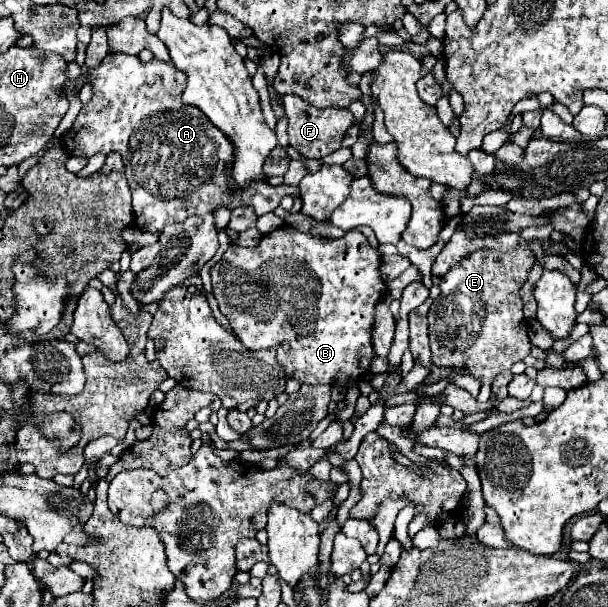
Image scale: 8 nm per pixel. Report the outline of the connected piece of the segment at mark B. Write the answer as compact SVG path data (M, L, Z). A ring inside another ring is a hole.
M281 226L265 234L255 248L231 244L223 254L223 260L211 268L211 280L213 294L223 308L223 314L229 318L235 336L247 350L275 348L283 354L283 370L287 370L287 378L301 384L337 386L339 374L347 374L349 380L359 382L369 372L375 358L371 340L375 304L387 292L379 268L381 254L357 230L333 240L303 234L293 226ZM285 342L289 344L289 350L283 350Z

